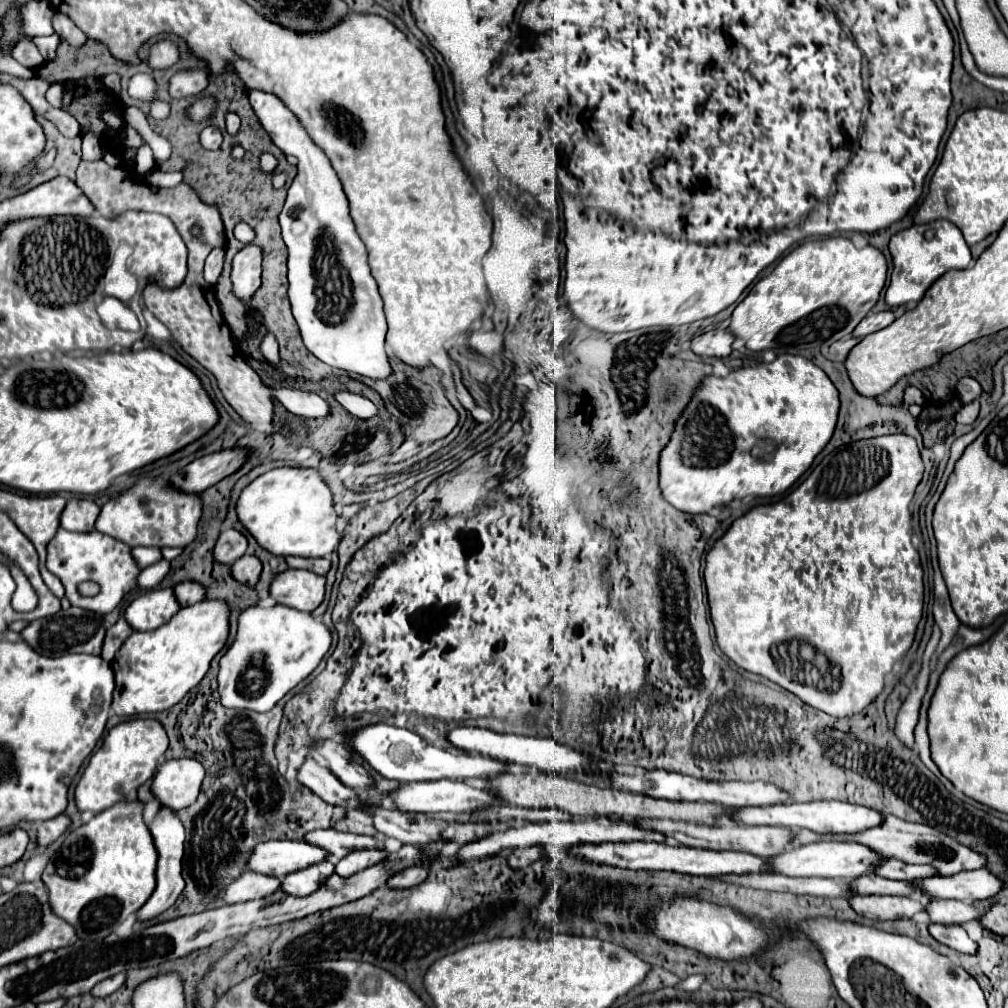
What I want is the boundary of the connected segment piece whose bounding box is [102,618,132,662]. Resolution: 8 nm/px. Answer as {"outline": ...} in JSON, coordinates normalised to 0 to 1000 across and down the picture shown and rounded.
{"outline":[[[119,613],[107,627],[105,627],[105,633],[103,633],[103,641],[101,641],[101,653],[105,657],[111,657],[115,645],[119,643],[119,639],[131,629],[131,623],[129,619],[125,619],[123,613]]]}

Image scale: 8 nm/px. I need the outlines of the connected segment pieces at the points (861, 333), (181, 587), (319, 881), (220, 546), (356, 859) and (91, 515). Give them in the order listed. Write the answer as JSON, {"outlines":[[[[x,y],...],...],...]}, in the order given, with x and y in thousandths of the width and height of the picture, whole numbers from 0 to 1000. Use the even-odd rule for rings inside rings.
{"outlines":[[[[877,308],[877,310],[871,310],[871,312],[859,313],[859,315],[849,323],[849,327],[847,327],[845,331],[851,333],[851,335],[857,335],[857,333],[861,333],[861,331],[865,331],[865,329],[871,329],[871,327],[883,323],[887,317],[889,317],[887,310],[885,310],[885,308]]],[[[185,575],[185,577],[179,577],[173,581],[173,587],[175,587],[175,593],[179,597],[179,601],[188,601],[188,599],[194,599],[196,595],[202,593],[204,585],[196,579],[196,577],[190,577],[190,575]]],[[[319,853],[319,857],[310,857],[308,861],[290,865],[280,873],[278,881],[290,889],[306,889],[308,885],[313,885],[327,867],[331,867],[331,857],[327,853]]],[[[234,524],[222,526],[218,528],[218,534],[214,538],[212,554],[218,556],[220,560],[232,560],[238,552],[242,552],[244,542],[246,542],[246,536],[240,528],[236,528]]],[[[367,841],[367,843],[351,843],[345,849],[341,849],[335,857],[333,857],[333,867],[335,869],[349,869],[365,859],[375,857],[377,853],[381,853],[385,849],[385,843],[379,841]]],[[[71,494],[67,496],[60,522],[69,528],[87,528],[93,526],[93,518],[99,510],[99,504],[91,496],[81,496],[81,494]]]]}

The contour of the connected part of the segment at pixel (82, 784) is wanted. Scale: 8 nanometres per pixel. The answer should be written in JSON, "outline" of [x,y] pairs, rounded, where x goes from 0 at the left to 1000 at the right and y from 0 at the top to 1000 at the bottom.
{"outline":[[[133,712],[127,716],[121,716],[117,720],[113,720],[101,740],[91,748],[89,758],[85,760],[77,780],[75,780],[75,800],[83,806],[83,804],[91,804],[91,806],[101,806],[109,800],[113,800],[115,796],[119,796],[121,792],[125,792],[129,788],[129,784],[139,782],[145,774],[151,772],[151,768],[155,766],[157,754],[161,752],[161,748],[167,742],[167,730],[161,722],[161,718],[153,712]]]}

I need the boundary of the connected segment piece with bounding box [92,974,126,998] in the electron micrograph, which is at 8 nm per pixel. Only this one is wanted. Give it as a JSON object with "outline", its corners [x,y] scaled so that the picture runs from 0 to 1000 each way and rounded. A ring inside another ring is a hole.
{"outline":[[[115,966],[115,968],[109,968],[109,970],[101,972],[101,974],[97,974],[97,976],[91,980],[91,986],[93,986],[93,988],[101,988],[101,990],[105,990],[107,986],[115,984],[115,982],[123,976],[123,972],[125,972],[125,966]]]}

